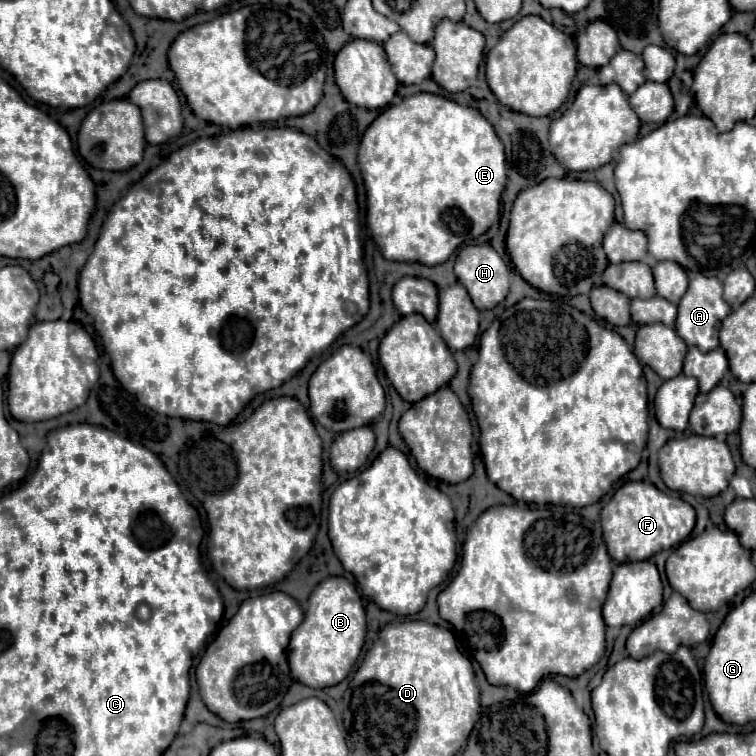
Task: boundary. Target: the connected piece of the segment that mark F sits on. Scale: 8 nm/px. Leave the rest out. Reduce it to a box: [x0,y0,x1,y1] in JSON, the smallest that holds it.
[600,482,696,562]

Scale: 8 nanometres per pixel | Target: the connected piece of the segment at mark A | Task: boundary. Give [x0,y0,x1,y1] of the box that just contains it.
[676,274,730,352]

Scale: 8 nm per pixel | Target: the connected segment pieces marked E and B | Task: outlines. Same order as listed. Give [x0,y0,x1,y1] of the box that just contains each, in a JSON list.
[[358,92,506,266],[288,576,366,688]]

